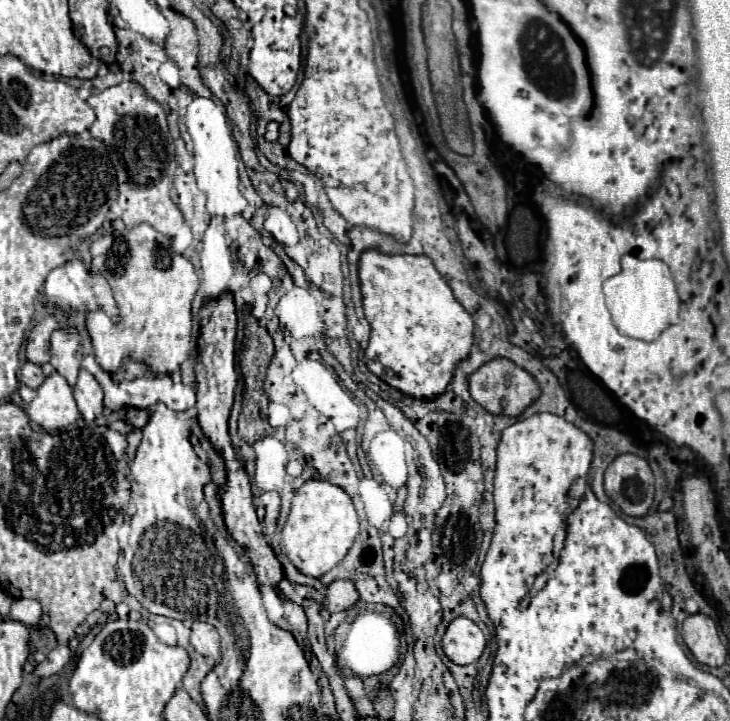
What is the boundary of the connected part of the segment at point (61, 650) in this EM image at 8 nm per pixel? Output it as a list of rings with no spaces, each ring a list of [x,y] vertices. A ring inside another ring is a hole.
[[[56,646],[54,650],[48,652],[46,660],[36,666],[34,674],[40,676],[40,678],[54,676],[54,674],[58,674],[68,664],[68,660],[70,660],[70,648],[68,646]]]

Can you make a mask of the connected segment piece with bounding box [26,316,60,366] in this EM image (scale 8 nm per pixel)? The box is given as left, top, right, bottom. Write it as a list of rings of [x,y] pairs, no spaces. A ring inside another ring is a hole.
[[[46,316],[42,322],[38,322],[30,336],[28,336],[28,342],[26,342],[26,356],[30,362],[42,366],[44,362],[50,360],[50,352],[48,352],[48,346],[50,346],[50,332],[56,330],[60,324],[54,316]]]

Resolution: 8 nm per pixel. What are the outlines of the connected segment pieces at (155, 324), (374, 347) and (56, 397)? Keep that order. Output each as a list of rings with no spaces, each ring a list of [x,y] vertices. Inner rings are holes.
[[[150,224],[100,236],[92,242],[90,252],[92,272],[100,272],[108,280],[120,310],[118,322],[102,310],[86,314],[86,328],[98,364],[106,372],[120,372],[122,360],[130,356],[144,360],[154,374],[176,372],[190,354],[190,302],[198,290],[194,266],[172,250],[168,236],[156,232]]]
[[[366,250],[360,258],[358,272],[364,298],[364,314],[372,328],[370,344],[364,356],[368,370],[406,396],[418,400],[434,400],[442,396],[448,390],[448,384],[452,384],[452,372],[456,370],[456,364],[460,364],[460,360],[466,360],[472,348],[472,316],[454,298],[448,282],[440,276],[432,260],[426,256],[386,256],[376,250]],[[386,370],[396,372],[398,378],[386,376]]]
[[[52,372],[36,390],[36,398],[30,402],[26,414],[44,430],[64,428],[80,418],[72,388],[58,372]]]

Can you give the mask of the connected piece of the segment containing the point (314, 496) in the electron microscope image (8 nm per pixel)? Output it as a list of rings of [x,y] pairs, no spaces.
[[[306,480],[294,494],[290,516],[282,528],[282,550],[306,576],[320,578],[342,562],[358,536],[358,514],[350,496],[326,480]]]

